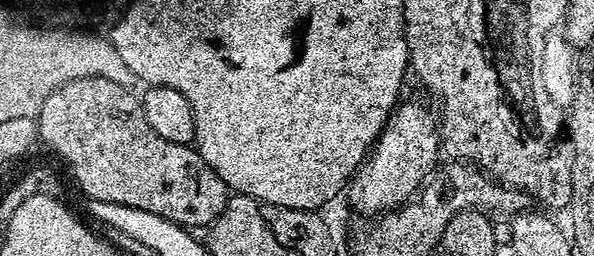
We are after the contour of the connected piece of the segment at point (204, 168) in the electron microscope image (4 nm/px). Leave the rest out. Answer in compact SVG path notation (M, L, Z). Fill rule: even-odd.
M78 78L73 82L66 82L58 90L51 91L38 112L39 138L43 142L47 141L71 165L71 170L88 199L131 205L168 218L186 228L210 227L227 206L228 186L216 176L210 164L200 156L198 149L161 140L161 136L157 136L157 132L149 128L140 99L136 95L134 98L131 93L128 87L118 86L104 78Z

